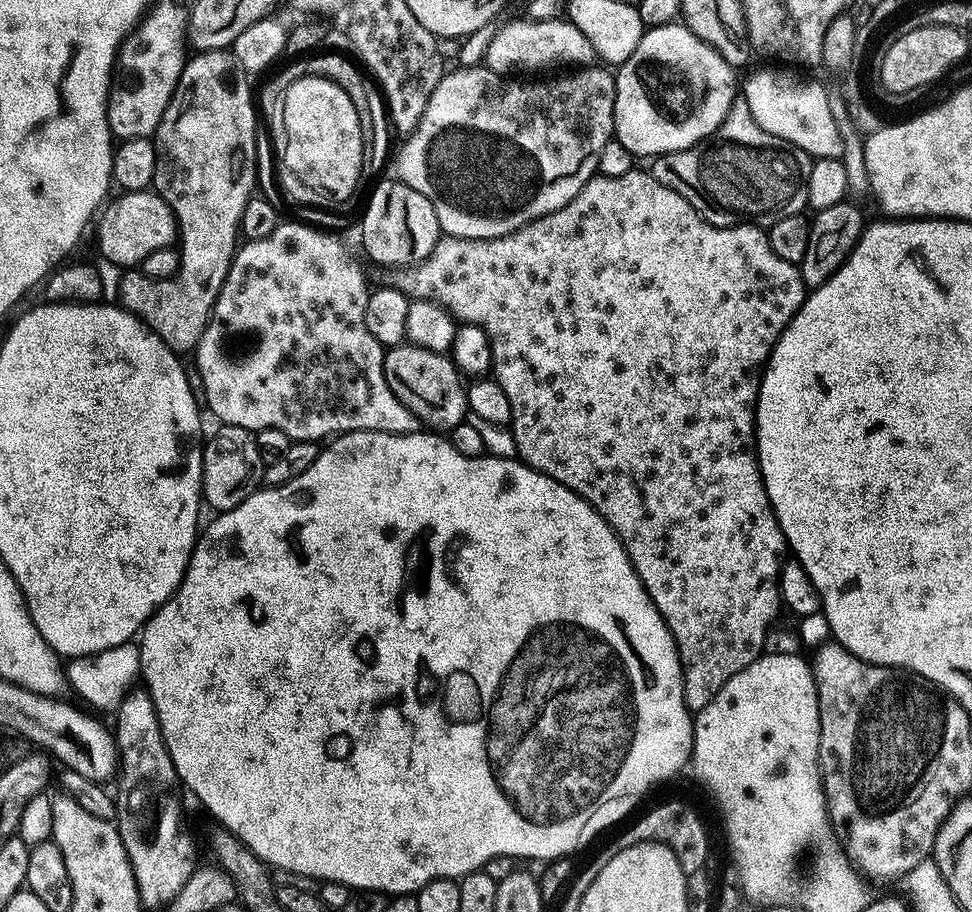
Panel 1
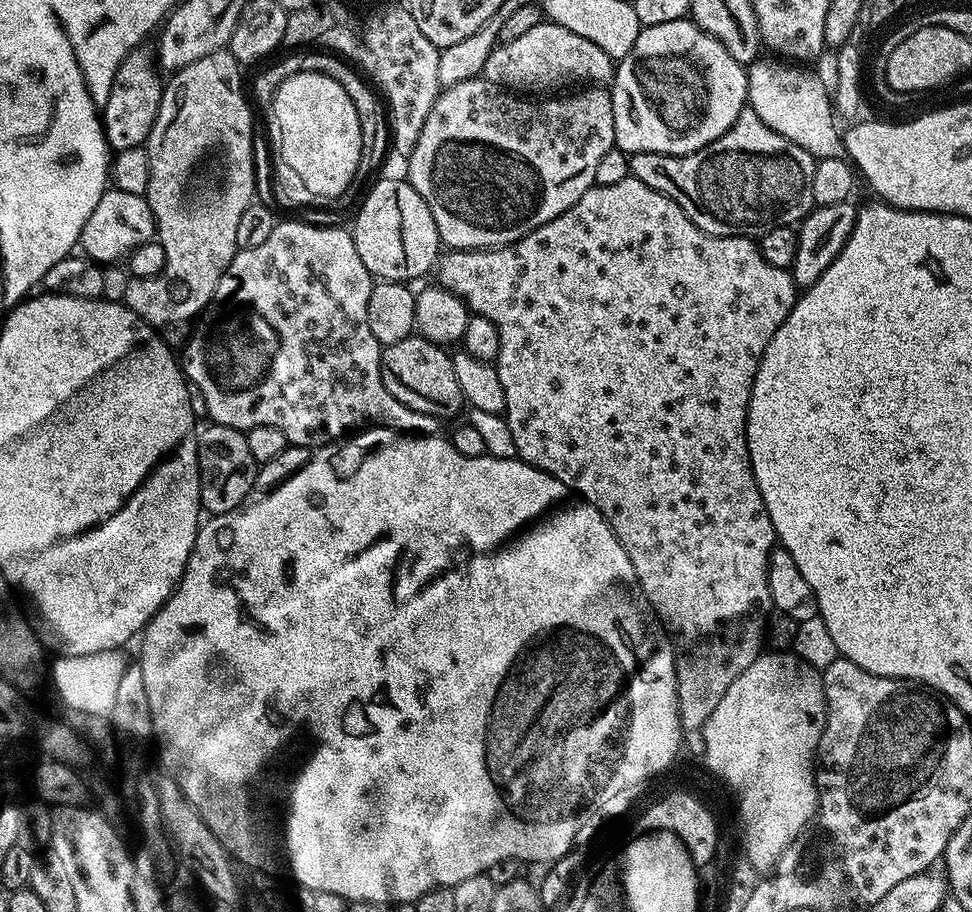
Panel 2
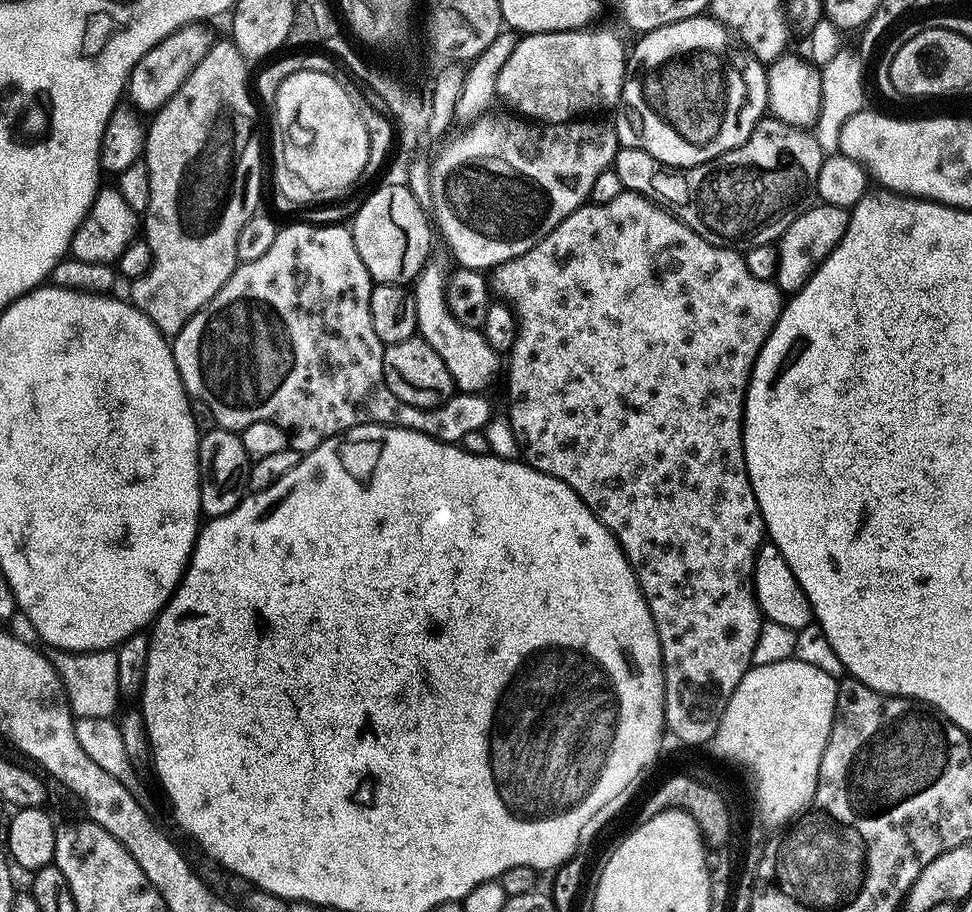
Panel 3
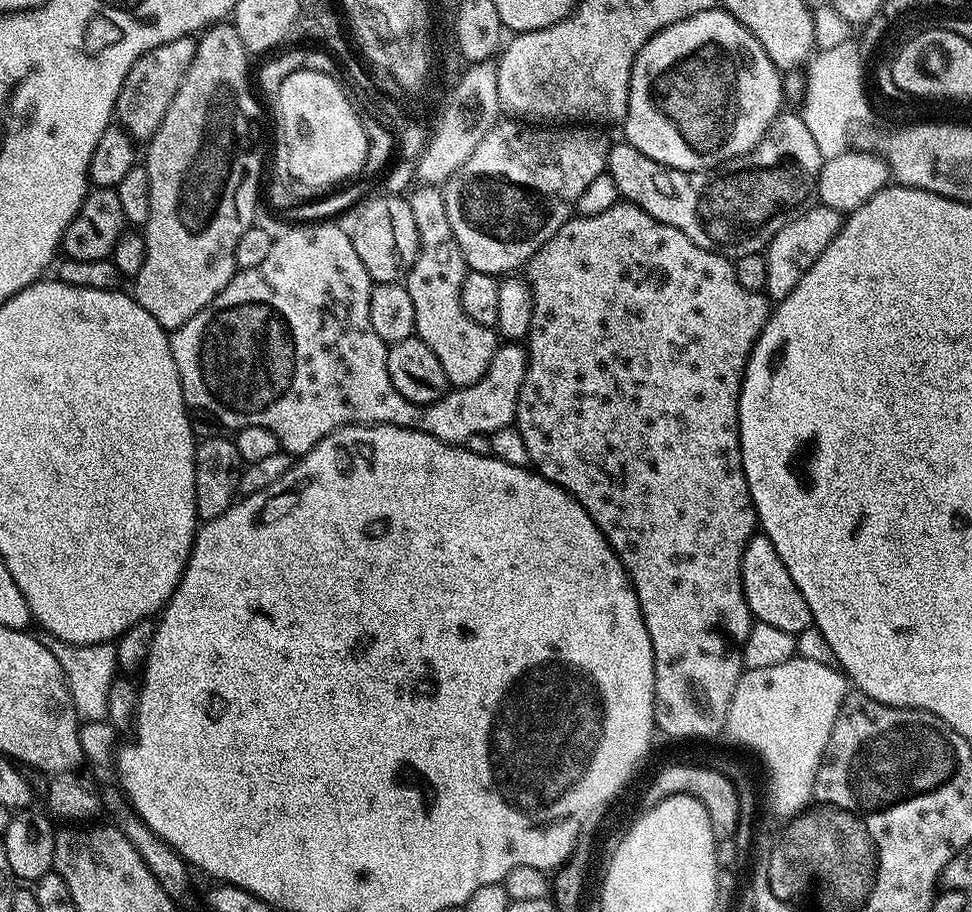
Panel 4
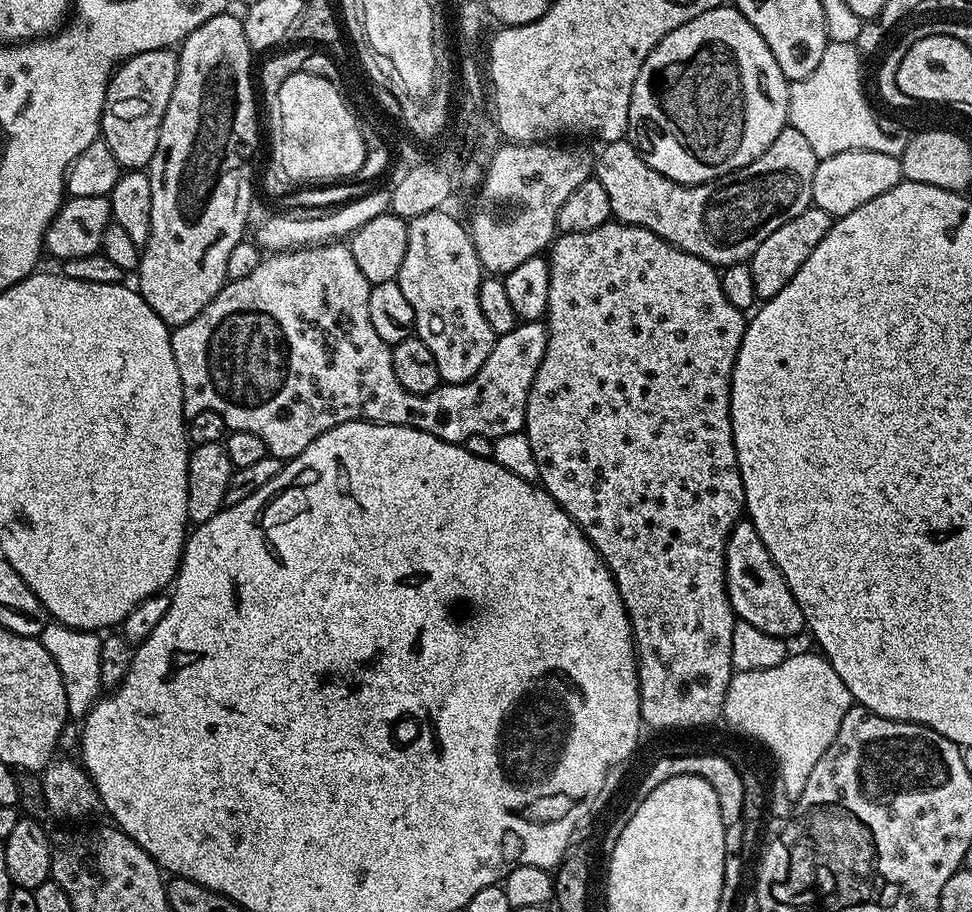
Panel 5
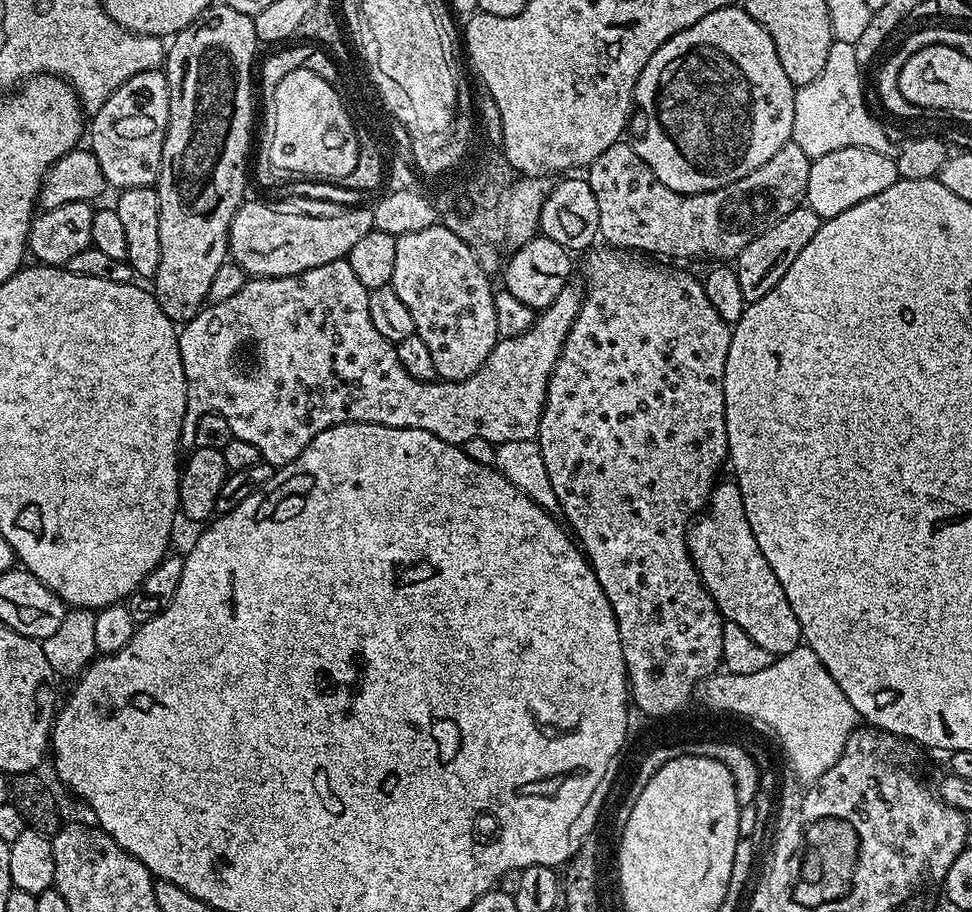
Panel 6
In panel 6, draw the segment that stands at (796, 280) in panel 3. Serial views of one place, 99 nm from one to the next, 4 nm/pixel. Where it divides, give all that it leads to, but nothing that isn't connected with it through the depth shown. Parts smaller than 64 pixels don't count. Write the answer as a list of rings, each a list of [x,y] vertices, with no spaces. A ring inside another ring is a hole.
[[[810,207],[795,208],[790,210],[790,214],[786,214],[786,218],[778,218],[778,222],[774,222],[774,226],[770,226],[762,234],[758,234],[758,238],[754,238],[754,242],[747,244],[734,257],[734,267],[738,274],[744,301],[753,304],[758,302],[758,298],[766,298],[766,294],[770,294],[770,290],[774,290],[774,286],[778,286],[778,282],[782,282],[782,277],[786,274],[786,270],[790,270],[794,258],[798,258],[798,254],[802,254],[802,249],[810,243],[810,238],[814,238],[814,234],[818,234],[821,223],[820,216]]]

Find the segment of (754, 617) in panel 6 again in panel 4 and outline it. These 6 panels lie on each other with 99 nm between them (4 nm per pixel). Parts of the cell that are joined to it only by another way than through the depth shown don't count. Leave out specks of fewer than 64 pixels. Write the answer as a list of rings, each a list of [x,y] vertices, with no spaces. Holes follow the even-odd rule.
[[[754,534],[748,539],[742,554],[740,577],[748,608],[757,621],[793,634],[801,634],[800,632],[810,628],[812,624],[810,606],[806,606],[806,598],[802,598],[798,586],[794,586],[790,570],[786,570],[782,558],[778,558],[778,550],[774,550],[774,542],[770,542],[768,536]]]

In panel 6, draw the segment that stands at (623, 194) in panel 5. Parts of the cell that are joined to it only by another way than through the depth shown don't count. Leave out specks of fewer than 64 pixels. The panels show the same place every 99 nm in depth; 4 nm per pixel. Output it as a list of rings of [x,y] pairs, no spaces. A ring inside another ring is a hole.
[[[618,142],[610,146],[610,150],[598,154],[596,161],[586,168],[588,185],[590,190],[594,190],[594,198],[598,198],[599,239],[617,250],[631,250],[636,254],[651,254],[653,257],[677,256],[684,260],[687,256],[709,256],[712,262],[731,261],[747,244],[754,242],[758,234],[774,226],[778,218],[786,218],[790,210],[805,203],[807,183],[804,181],[804,163],[807,160],[809,158],[805,151],[798,150],[798,145],[794,144],[794,166],[782,166],[780,170],[772,166],[758,166],[758,170],[746,174],[746,178],[738,178],[709,192],[695,192],[692,194],[692,202],[688,202],[688,194],[675,192],[670,190],[670,186],[658,182],[654,170],[650,170],[650,166],[638,158],[631,143]]]

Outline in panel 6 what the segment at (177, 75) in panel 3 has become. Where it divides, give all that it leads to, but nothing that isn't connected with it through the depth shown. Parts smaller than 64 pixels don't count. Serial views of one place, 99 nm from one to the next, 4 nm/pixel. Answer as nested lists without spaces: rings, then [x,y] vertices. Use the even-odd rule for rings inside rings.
[[[160,68],[126,78],[90,120],[90,151],[98,158],[108,188],[150,188],[162,166],[162,146],[170,118],[170,86]]]

